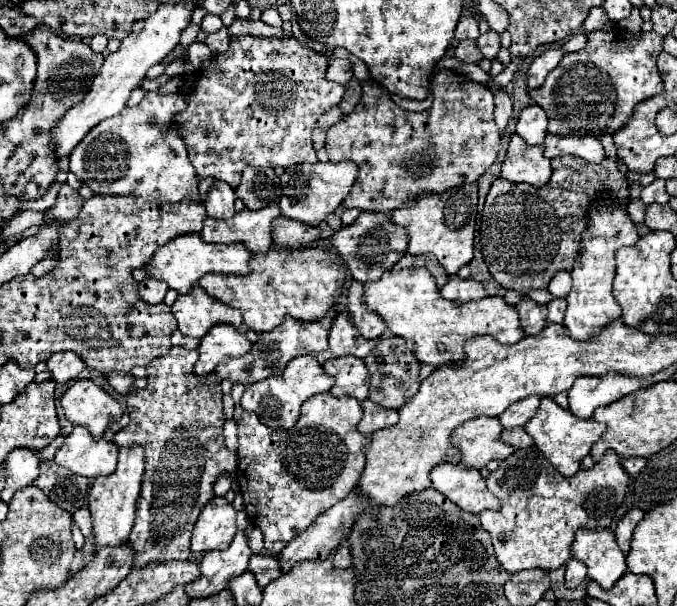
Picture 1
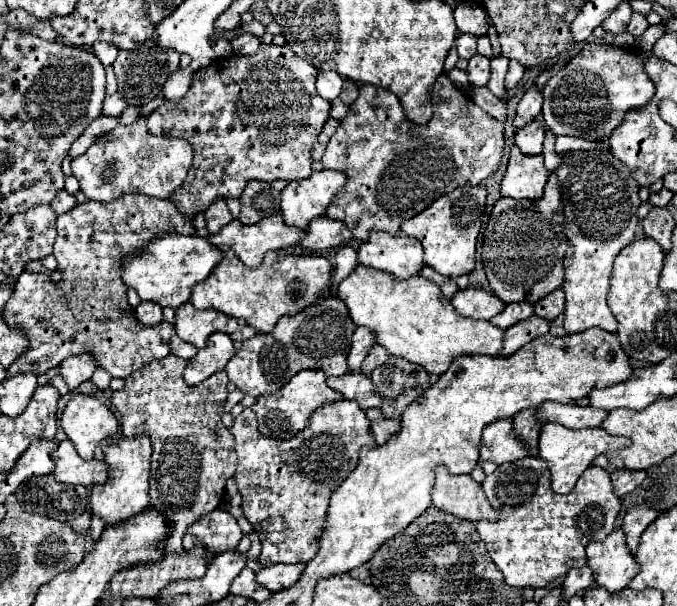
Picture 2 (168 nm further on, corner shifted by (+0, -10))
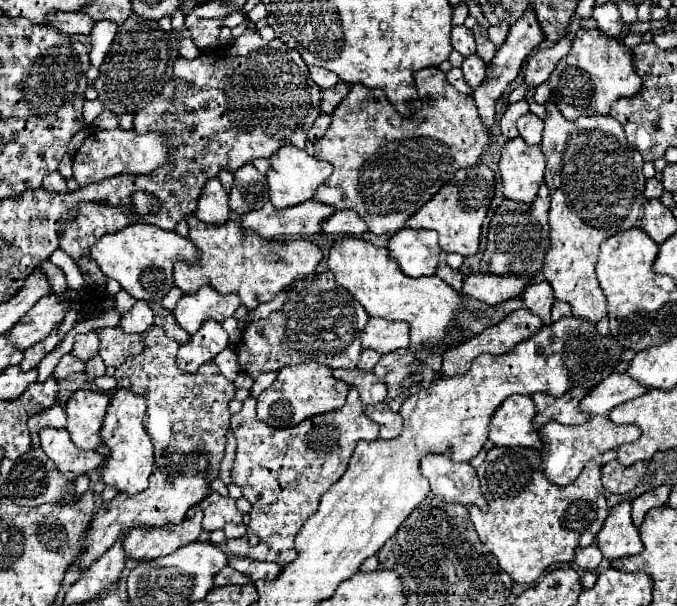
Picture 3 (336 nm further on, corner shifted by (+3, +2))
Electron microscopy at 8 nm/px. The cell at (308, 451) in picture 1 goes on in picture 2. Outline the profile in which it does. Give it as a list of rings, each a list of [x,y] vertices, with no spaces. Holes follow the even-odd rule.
[[[349,400],[323,404],[321,408],[317,408],[317,412],[313,412],[309,428],[301,430],[291,440],[273,440],[273,438],[263,436],[257,430],[253,410],[245,408],[235,418],[231,434],[235,438],[235,452],[237,452],[237,462],[239,462],[235,480],[239,486],[239,494],[243,496],[241,508],[263,544],[259,562],[263,566],[271,566],[277,562],[283,562],[283,564],[309,562],[319,548],[319,538],[325,526],[325,516],[327,516],[331,494],[357,468],[361,446],[373,446],[373,438],[369,434],[369,420],[365,412],[359,408],[357,402],[349,402]]]

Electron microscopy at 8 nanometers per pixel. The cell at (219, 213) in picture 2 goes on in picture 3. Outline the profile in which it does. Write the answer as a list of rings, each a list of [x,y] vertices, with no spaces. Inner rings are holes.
[[[218,178],[204,184],[194,216],[206,224],[222,224],[230,220],[232,214],[228,208],[228,192],[222,188]]]

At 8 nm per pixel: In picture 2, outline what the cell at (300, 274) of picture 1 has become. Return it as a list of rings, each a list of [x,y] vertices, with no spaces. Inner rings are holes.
[[[225,250],[221,264],[201,284],[193,286],[191,304],[197,310],[217,310],[233,318],[243,318],[247,326],[261,334],[273,332],[273,326],[281,316],[295,316],[309,304],[315,304],[329,296],[333,266],[323,256],[293,256],[283,250],[269,252],[257,268],[249,268],[237,260],[237,256]]]

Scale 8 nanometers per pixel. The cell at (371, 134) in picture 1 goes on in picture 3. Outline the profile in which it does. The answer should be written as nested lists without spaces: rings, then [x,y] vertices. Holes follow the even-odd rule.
[[[438,68],[418,70],[418,72],[416,72],[416,86],[418,86],[418,96],[422,96],[422,108],[420,108],[412,118],[404,118],[404,116],[400,116],[400,114],[394,110],[394,106],[390,106],[390,102],[386,100],[386,96],[384,96],[382,90],[366,88],[366,86],[362,86],[362,84],[354,84],[352,90],[350,90],[350,94],[344,98],[344,102],[332,112],[332,124],[328,126],[324,138],[318,140],[318,142],[314,142],[314,156],[316,156],[318,160],[332,162],[332,166],[334,166],[334,172],[332,172],[330,178],[318,188],[318,192],[314,194],[314,198],[320,200],[322,204],[334,206],[336,210],[346,210],[346,208],[356,210],[356,212],[364,218],[364,222],[368,224],[368,228],[370,228],[372,234],[394,234],[394,232],[402,230],[402,228],[406,226],[406,220],[408,220],[414,212],[418,212],[418,208],[422,208],[422,206],[454,176],[456,170],[474,166],[474,164],[478,162],[480,154],[484,152],[484,148],[490,146],[490,134],[488,134],[488,130],[482,126],[482,122],[480,122],[480,118],[478,118],[478,110],[476,110],[476,104],[474,104],[472,96],[454,90],[452,84],[446,80],[444,72],[440,72]]]

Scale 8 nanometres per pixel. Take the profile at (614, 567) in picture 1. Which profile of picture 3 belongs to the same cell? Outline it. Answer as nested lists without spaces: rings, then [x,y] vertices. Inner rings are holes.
[[[620,502],[614,506],[596,536],[596,542],[606,560],[634,556],[644,550],[638,528],[630,518],[630,508],[630,502]]]

